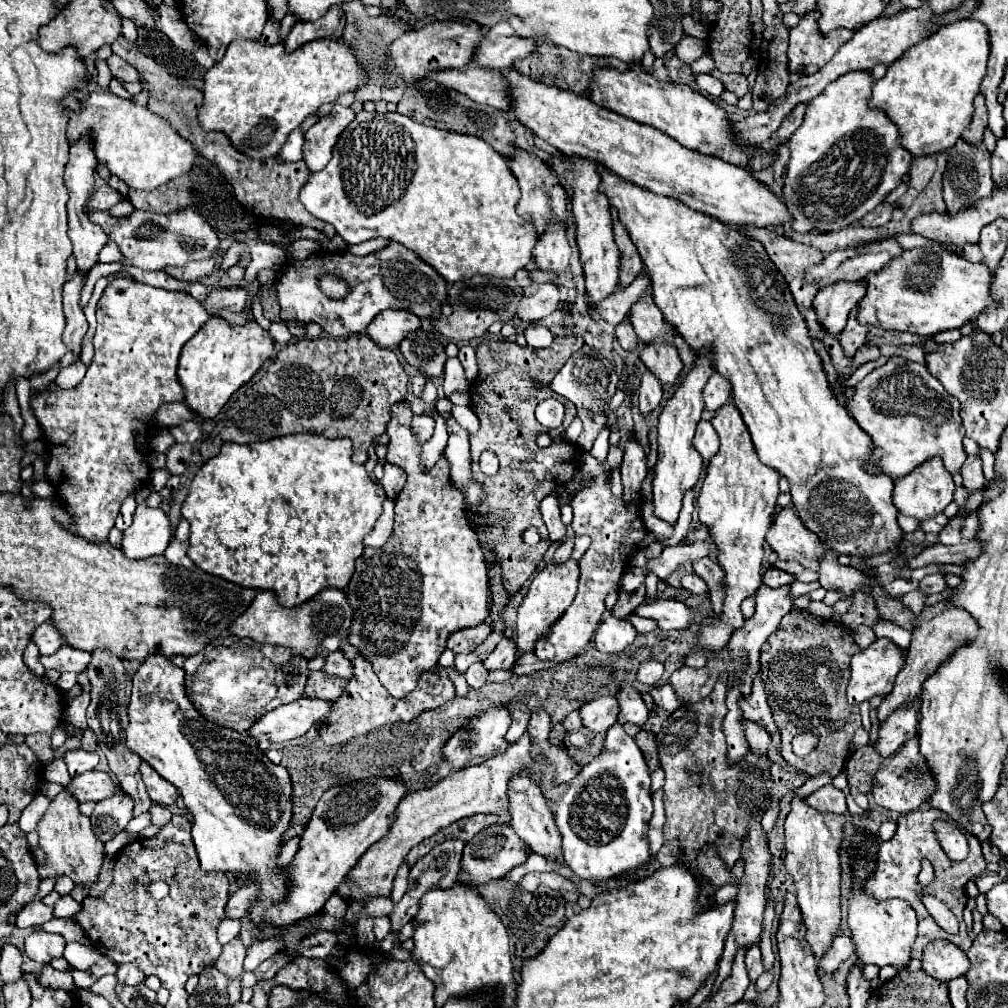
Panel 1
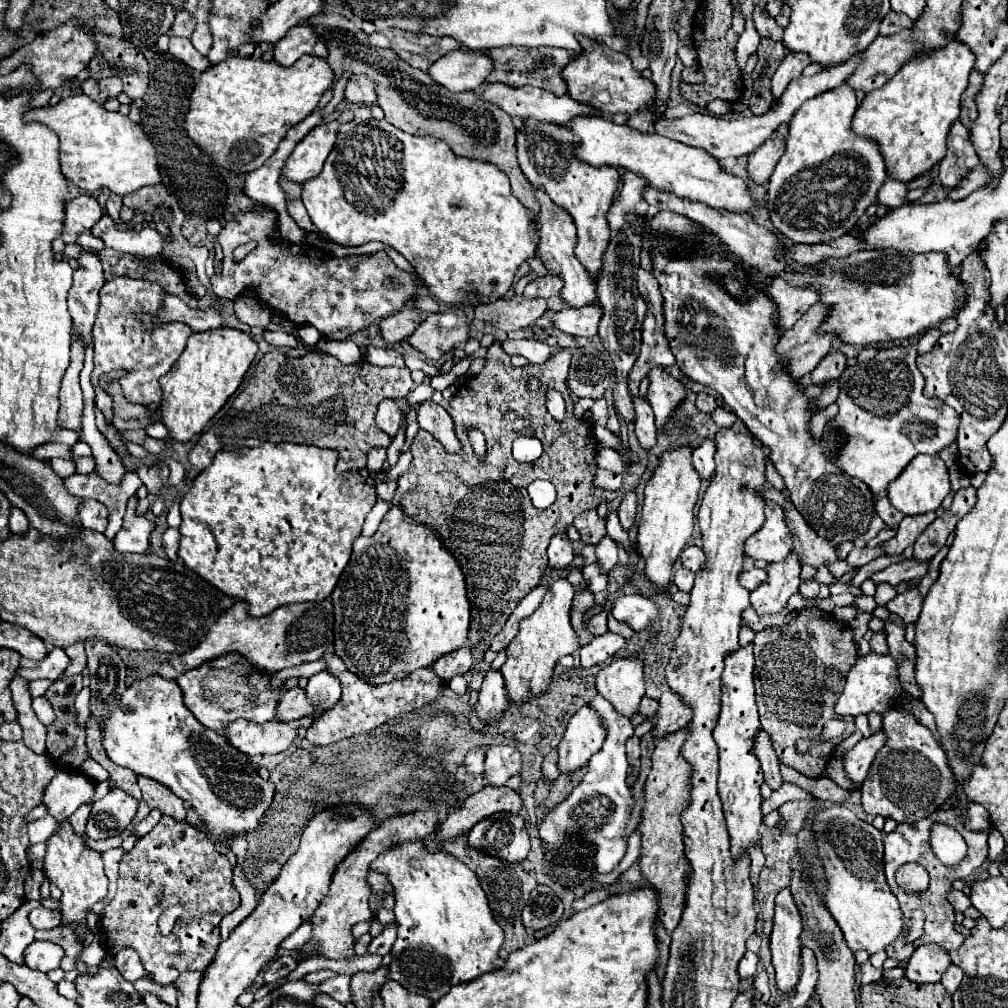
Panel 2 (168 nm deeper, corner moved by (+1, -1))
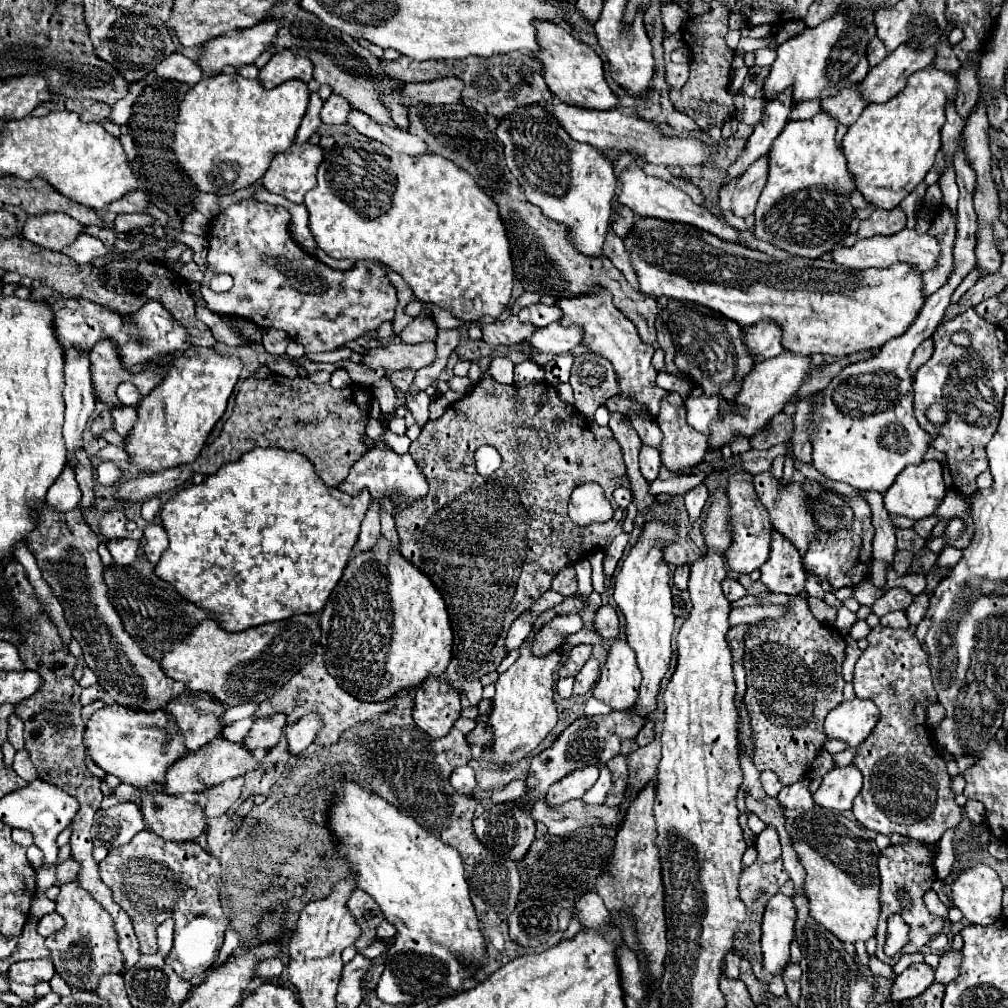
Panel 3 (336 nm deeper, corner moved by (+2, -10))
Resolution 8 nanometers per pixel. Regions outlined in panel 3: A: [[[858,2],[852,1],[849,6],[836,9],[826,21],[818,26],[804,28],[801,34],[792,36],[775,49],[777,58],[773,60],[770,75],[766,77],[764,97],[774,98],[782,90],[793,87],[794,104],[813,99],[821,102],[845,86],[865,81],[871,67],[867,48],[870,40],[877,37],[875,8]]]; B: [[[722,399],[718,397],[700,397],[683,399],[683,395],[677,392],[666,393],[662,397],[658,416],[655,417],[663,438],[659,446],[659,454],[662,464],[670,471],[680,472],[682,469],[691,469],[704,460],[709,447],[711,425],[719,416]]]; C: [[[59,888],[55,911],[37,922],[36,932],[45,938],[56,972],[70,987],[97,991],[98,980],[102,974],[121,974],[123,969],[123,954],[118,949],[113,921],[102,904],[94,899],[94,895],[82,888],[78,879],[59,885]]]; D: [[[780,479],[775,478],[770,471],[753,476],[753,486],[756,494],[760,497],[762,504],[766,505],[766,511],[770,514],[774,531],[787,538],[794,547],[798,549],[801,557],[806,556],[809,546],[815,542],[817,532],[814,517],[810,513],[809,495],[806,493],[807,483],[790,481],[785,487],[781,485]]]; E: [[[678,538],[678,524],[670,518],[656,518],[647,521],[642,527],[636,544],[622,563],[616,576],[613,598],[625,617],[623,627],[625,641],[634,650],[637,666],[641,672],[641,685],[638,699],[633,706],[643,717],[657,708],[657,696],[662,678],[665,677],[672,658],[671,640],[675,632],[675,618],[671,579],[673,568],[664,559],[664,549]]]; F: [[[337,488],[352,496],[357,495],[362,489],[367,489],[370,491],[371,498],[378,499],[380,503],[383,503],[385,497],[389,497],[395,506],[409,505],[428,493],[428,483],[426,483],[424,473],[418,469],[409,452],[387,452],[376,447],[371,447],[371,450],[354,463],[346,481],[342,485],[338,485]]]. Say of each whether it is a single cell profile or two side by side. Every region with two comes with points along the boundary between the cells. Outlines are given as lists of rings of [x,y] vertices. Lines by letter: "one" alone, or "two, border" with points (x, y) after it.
A: one
B: two, border (685, 399), (686, 420), (696, 430), (708, 437)
C: two, border (55, 910), (64, 923), (58, 931), (45, 939)
D: one
E: one
F: one

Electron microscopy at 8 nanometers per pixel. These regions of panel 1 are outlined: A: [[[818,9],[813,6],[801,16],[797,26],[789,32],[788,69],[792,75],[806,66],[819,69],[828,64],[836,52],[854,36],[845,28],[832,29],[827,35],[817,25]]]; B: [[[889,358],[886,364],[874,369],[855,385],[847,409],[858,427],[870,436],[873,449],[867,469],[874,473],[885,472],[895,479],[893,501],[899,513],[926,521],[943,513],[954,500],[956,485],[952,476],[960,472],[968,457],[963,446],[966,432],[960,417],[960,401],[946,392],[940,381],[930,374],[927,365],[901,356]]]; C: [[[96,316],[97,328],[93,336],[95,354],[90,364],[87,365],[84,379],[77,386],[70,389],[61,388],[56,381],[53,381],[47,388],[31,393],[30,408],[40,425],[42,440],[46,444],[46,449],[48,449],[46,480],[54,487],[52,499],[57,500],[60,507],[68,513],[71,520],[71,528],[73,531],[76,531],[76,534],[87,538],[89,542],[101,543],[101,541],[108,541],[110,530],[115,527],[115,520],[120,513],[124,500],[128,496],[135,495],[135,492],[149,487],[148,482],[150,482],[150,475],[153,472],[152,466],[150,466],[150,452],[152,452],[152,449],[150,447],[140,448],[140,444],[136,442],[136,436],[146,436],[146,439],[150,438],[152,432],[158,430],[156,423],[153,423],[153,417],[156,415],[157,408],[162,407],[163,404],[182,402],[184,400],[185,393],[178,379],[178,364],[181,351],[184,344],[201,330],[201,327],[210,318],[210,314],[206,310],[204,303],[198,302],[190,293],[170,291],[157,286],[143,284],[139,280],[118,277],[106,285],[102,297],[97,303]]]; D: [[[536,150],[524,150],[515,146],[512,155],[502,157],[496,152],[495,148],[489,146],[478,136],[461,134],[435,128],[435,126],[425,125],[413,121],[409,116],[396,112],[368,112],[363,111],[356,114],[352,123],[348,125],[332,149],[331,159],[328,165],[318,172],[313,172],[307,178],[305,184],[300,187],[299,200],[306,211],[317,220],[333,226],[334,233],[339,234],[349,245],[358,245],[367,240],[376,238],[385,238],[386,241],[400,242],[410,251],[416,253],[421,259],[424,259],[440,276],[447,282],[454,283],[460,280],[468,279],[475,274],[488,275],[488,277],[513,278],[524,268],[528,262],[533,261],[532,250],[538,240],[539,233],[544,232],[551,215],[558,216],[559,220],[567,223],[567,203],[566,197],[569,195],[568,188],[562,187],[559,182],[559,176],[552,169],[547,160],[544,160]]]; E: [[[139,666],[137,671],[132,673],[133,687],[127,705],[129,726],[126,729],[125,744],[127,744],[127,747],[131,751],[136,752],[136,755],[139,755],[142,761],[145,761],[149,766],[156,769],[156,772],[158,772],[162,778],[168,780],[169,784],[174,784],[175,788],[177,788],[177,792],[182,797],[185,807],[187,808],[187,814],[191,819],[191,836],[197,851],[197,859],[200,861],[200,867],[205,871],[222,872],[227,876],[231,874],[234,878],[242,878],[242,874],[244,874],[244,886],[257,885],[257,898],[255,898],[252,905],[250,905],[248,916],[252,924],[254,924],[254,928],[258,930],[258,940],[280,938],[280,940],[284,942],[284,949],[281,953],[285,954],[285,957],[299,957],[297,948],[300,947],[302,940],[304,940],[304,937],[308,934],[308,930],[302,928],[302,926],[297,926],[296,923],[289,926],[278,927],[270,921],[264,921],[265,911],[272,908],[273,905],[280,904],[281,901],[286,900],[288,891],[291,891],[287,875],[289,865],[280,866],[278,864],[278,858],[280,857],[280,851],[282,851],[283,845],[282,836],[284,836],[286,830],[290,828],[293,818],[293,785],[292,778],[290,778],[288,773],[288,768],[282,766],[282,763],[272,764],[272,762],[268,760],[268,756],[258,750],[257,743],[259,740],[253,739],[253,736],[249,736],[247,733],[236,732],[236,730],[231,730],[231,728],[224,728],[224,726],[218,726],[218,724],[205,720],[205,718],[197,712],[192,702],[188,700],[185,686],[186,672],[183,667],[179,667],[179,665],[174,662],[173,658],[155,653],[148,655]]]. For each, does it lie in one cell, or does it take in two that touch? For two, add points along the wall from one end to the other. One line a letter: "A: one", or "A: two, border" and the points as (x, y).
A: one
B: two, border (952, 475), (936, 455), (917, 465), (905, 475), (895, 479)
C: one
D: two, border (505, 157), (520, 194), (514, 209), (525, 219), (530, 220), (538, 233)
E: one

